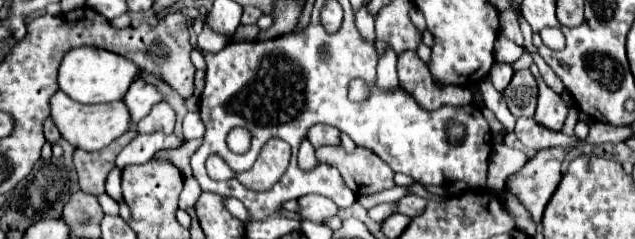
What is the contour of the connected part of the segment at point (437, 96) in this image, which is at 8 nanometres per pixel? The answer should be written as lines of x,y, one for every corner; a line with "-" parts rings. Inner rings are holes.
401,52
397,72
399,72
399,86
409,94
413,94
415,100
425,110
437,110
443,104
463,106
467,102
472,102
471,91
466,87
451,86
439,90
431,80
429,68
417,56
417,52

